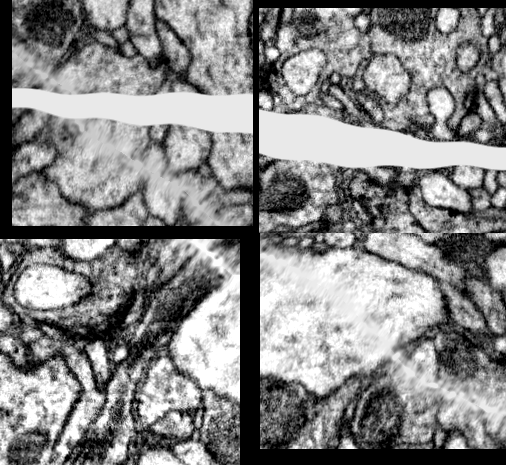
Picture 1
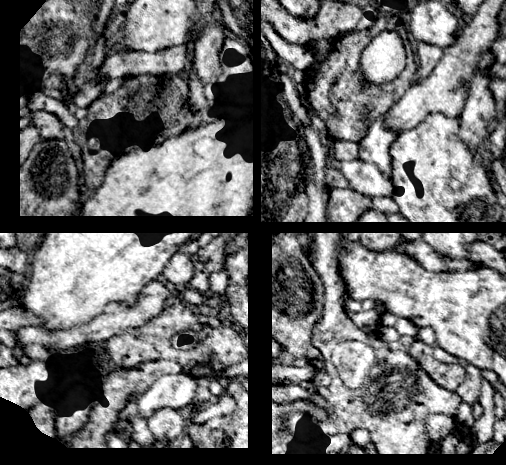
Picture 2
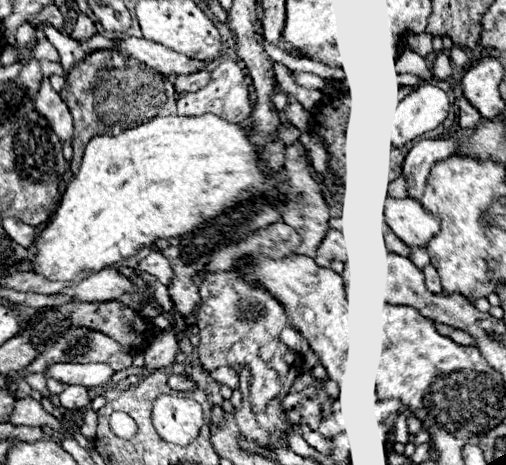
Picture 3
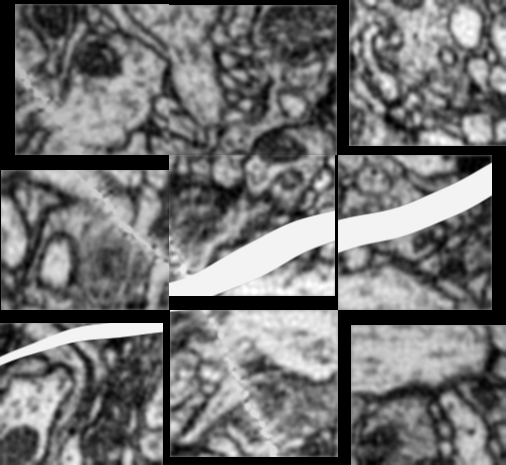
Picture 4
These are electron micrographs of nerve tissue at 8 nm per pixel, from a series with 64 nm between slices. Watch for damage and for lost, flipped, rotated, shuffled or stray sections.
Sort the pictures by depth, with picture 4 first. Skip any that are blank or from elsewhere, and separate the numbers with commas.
4, 2, 1, 3

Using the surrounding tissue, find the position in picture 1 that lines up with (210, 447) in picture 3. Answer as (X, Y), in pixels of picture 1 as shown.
(369, 46)

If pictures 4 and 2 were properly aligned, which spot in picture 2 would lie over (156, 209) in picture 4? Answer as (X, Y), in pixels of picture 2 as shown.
(332, 151)

